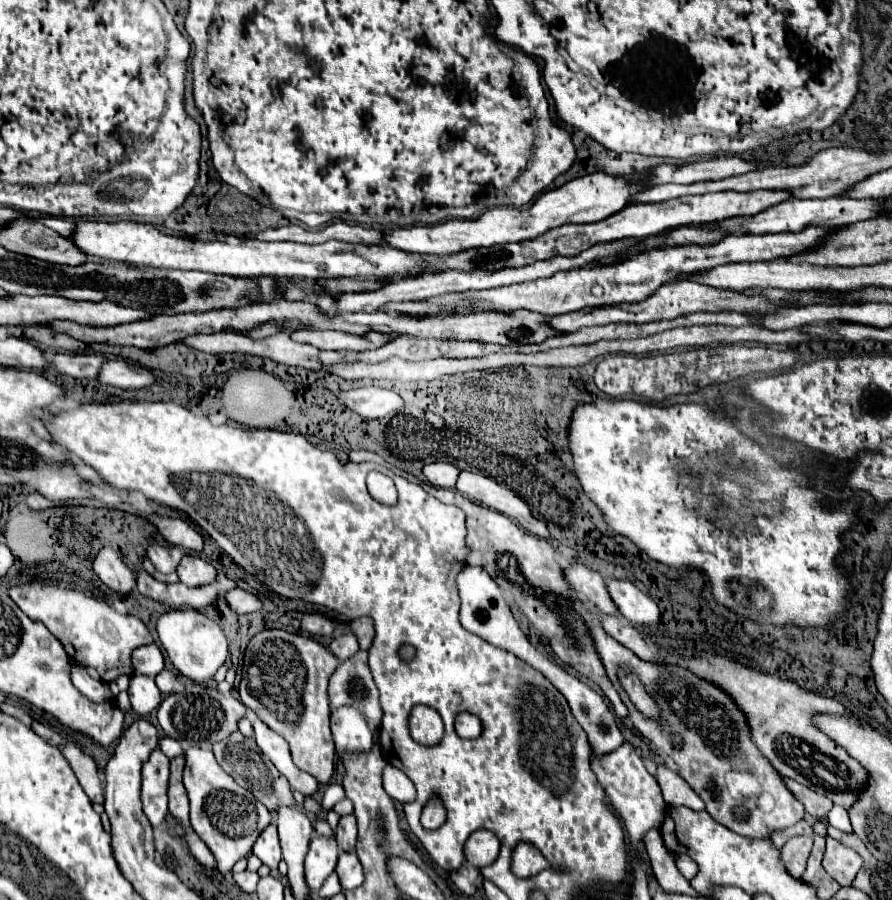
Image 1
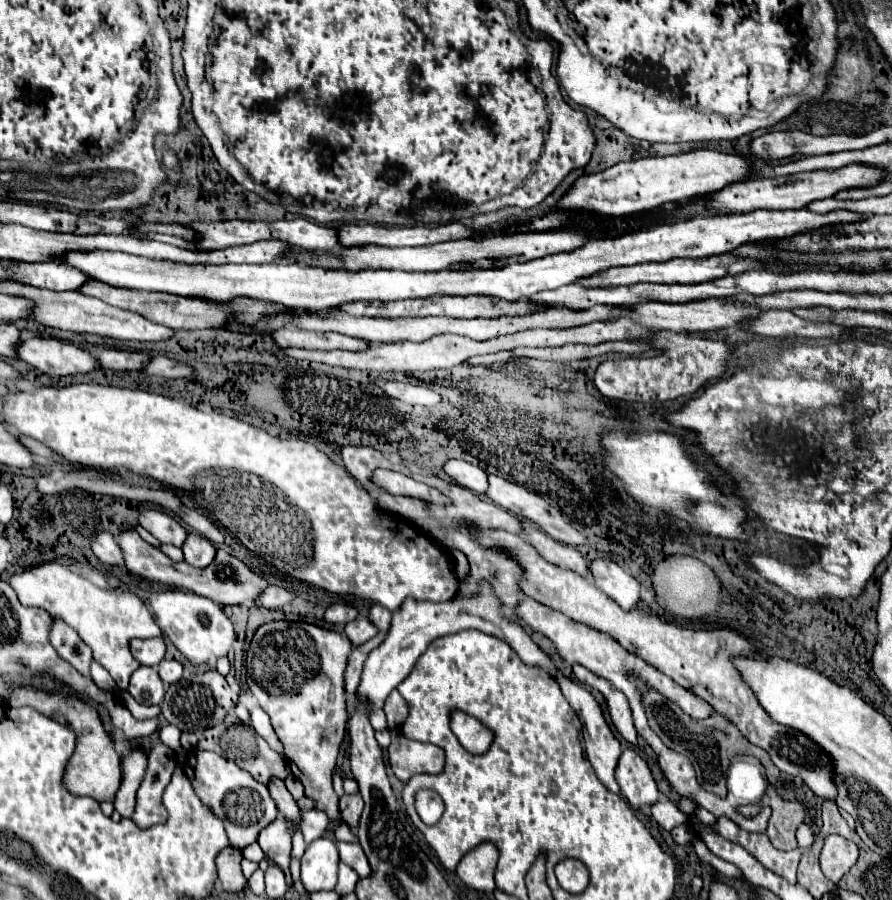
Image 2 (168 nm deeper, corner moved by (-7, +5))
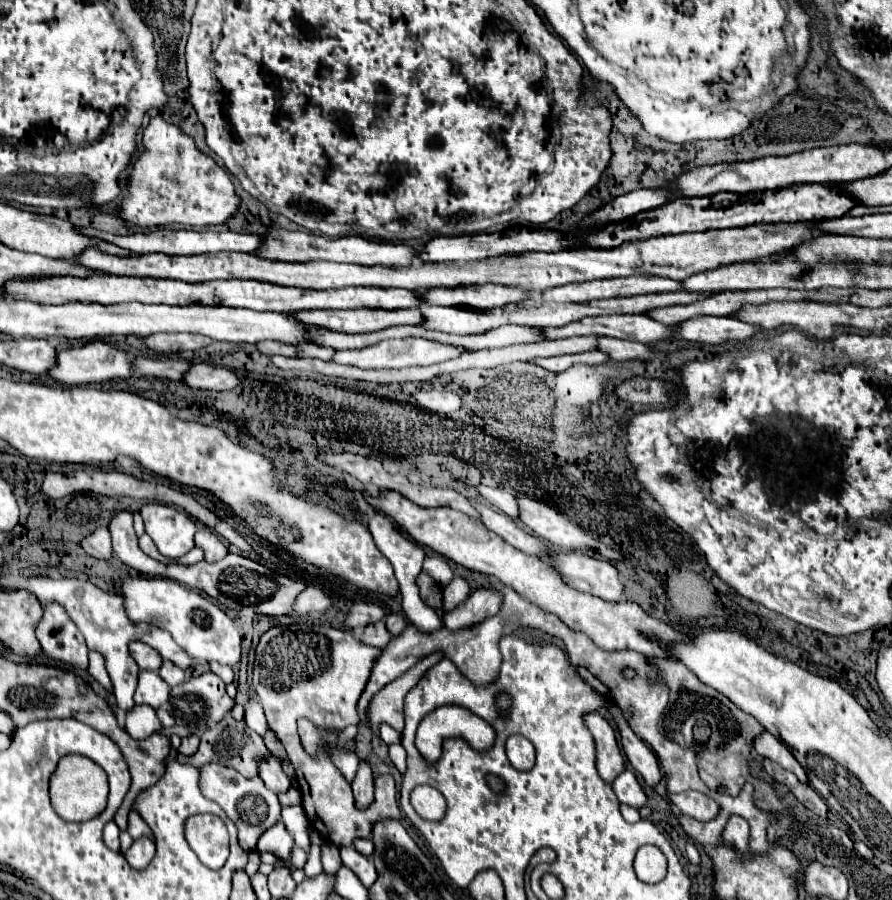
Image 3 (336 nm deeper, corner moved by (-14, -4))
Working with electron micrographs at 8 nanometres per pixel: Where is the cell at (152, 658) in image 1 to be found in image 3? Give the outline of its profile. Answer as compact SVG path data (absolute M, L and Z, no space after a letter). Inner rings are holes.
M133 641L129 643L129 653L131 657L137 661L139 669L149 669L149 671L157 671L161 667L161 657L155 649L139 643L139 641Z

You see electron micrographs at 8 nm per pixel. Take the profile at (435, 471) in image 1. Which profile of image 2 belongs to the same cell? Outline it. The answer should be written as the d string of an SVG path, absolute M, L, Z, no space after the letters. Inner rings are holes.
M448 460L444 462L444 472L456 480L460 486L476 492L476 494L484 494L488 488L486 482L486 472L474 464L468 464L464 460Z

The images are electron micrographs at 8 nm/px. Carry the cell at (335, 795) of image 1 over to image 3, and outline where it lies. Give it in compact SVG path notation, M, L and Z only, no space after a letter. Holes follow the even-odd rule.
M313 831L311 833L311 851L309 851L309 859L307 859L307 863L305 863L305 867L303 867L303 871L305 871L305 875L311 879L311 877L315 877L315 875L319 875L321 873L321 843L323 843L323 839L319 837L319 833L317 831Z

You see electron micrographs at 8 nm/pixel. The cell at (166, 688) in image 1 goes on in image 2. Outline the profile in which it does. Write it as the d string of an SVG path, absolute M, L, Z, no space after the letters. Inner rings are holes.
M162 660L158 666L158 674L166 686L178 682L182 678L182 664L176 660Z

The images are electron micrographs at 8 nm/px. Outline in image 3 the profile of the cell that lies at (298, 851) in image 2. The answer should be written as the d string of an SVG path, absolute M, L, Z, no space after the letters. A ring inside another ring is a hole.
M285 807L281 811L281 821L285 823L287 831L293 835L295 839L295 845L309 851L309 835L307 835L307 825L309 825L309 819L303 811L303 807Z

